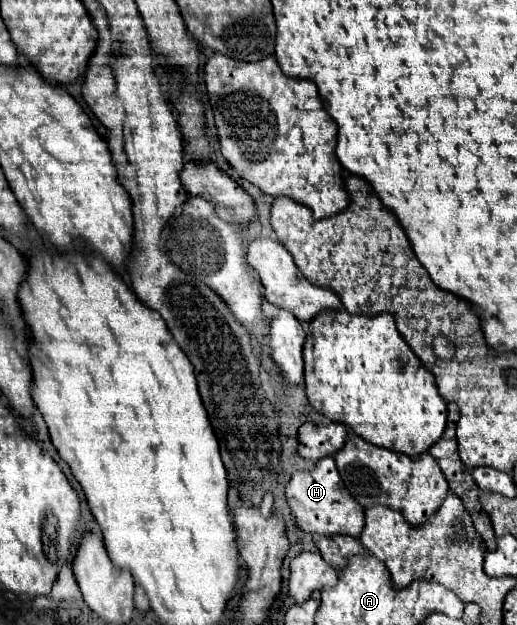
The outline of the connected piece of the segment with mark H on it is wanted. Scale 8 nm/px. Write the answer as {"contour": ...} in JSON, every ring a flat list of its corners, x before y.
{"contour":[[332,457,320,459,312,471,294,473,290,483,286,485,286,499,296,525,306,533,358,537,364,529,364,509,344,489]]}

